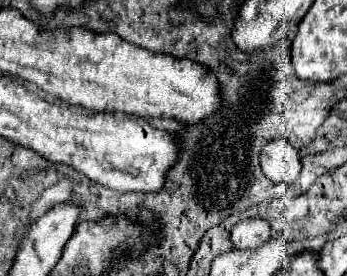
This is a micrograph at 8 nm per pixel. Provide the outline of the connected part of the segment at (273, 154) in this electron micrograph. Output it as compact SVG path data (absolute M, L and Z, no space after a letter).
M275 139L261 151L261 169L273 183L295 183L301 175L301 155L287 139Z

